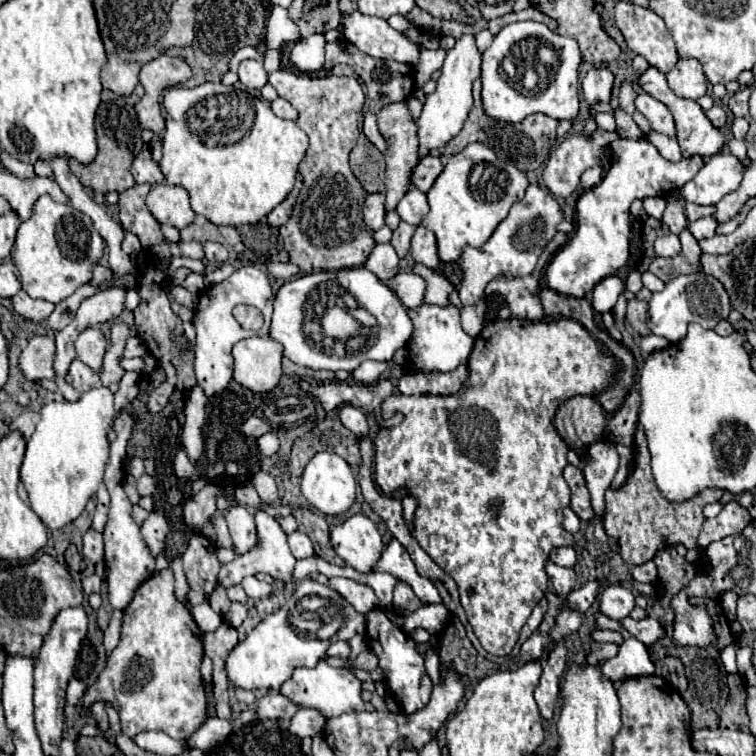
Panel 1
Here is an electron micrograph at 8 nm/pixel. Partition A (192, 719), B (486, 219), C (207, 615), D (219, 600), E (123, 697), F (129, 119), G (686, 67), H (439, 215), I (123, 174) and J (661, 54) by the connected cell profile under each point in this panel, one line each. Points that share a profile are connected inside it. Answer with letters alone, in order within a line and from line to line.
A E
B H
C
D
F I
G
J

